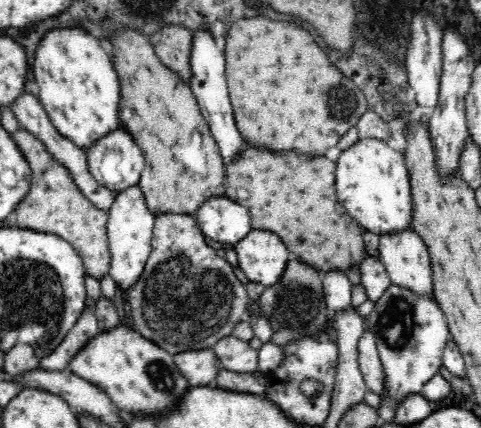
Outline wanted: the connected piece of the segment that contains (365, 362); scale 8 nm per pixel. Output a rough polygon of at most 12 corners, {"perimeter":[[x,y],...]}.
{"perimeter":[[359,336],[356,360],[368,391],[380,395],[384,369],[375,336]]}

